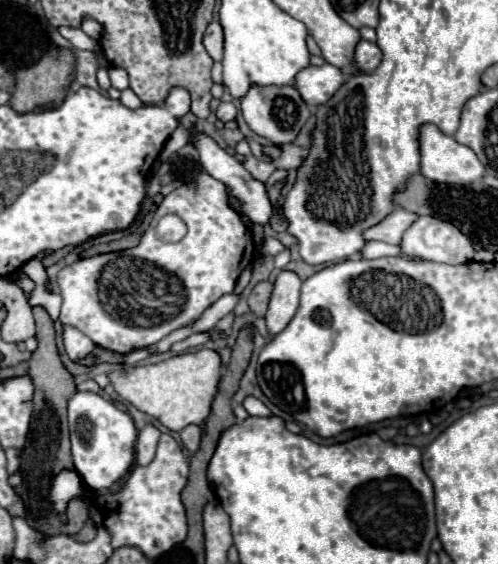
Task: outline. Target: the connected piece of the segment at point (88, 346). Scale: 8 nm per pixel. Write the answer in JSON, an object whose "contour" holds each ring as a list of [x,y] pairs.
{"contour":[[[65,326],[65,350],[67,350],[67,356],[73,360],[73,362],[79,362],[83,358],[87,358],[93,348],[95,348],[95,342],[91,338],[87,338],[85,334],[81,334],[77,328],[71,328],[71,326]]]}

